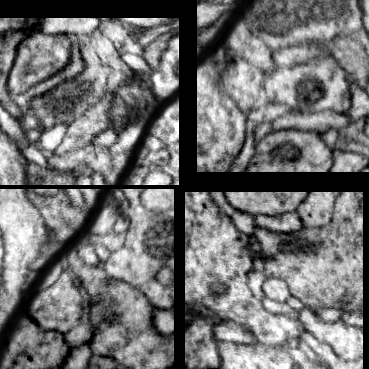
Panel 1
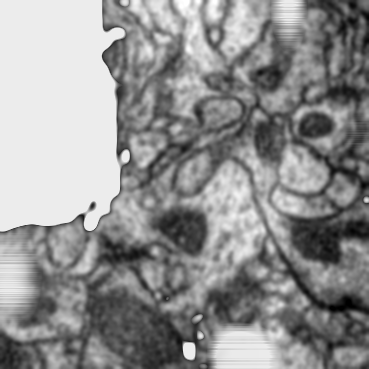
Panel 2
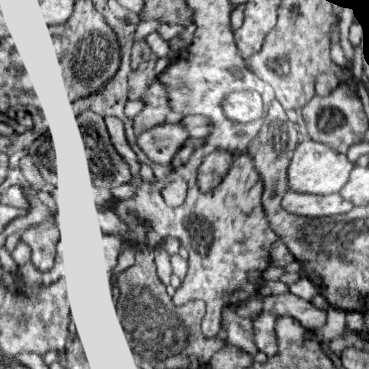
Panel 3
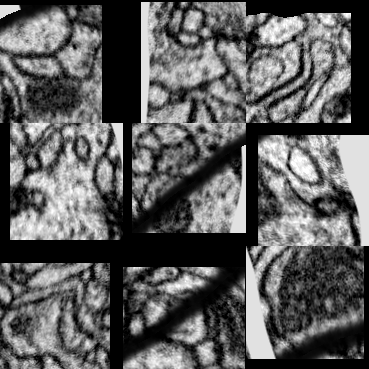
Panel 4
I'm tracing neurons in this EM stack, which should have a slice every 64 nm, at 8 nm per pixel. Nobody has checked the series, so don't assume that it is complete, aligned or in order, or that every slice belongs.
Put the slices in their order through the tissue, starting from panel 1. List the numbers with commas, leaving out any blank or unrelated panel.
1, 4, 3, 2

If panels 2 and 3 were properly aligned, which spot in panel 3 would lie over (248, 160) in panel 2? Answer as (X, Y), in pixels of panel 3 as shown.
(263, 164)

